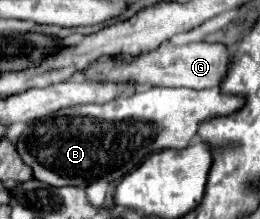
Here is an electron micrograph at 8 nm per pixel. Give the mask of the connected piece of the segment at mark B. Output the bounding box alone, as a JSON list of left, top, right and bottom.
[16,88,244,188]

